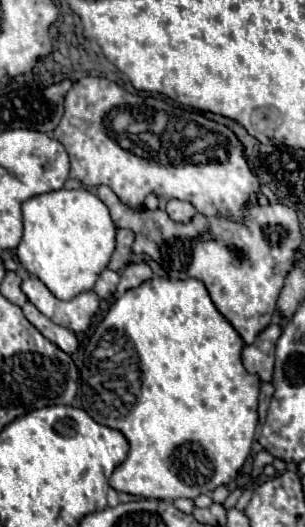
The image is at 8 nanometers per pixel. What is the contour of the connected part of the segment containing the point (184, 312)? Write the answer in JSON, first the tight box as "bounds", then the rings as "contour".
{"bounds":[81,276,259,500],"contour":[[[155,276],[155,278],[147,280],[145,284],[141,284],[139,288],[127,290],[125,296],[119,298],[111,306],[111,310],[105,316],[105,320],[93,332],[91,344],[95,346],[91,356],[93,356],[93,362],[95,362],[97,368],[89,368],[91,374],[87,374],[87,376],[83,374],[81,376],[83,378],[83,384],[81,384],[81,406],[83,406],[85,412],[89,412],[89,416],[95,422],[123,432],[123,436],[129,442],[129,456],[127,456],[127,460],[123,464],[119,464],[119,468],[115,468],[115,472],[111,474],[111,480],[109,480],[111,488],[115,488],[117,492],[127,492],[127,494],[143,496],[143,498],[175,500],[175,498],[197,498],[201,494],[209,494],[217,486],[229,484],[229,482],[233,482],[237,478],[237,472],[245,464],[245,460],[247,460],[247,456],[251,452],[253,438],[255,438],[259,376],[249,374],[245,370],[245,366],[241,364],[243,340],[235,332],[235,328],[219,314],[219,310],[211,302],[209,292],[207,292],[207,288],[205,288],[205,284],[201,280],[195,280],[195,278],[189,278],[189,280],[167,280],[167,278],[157,278]]]}

